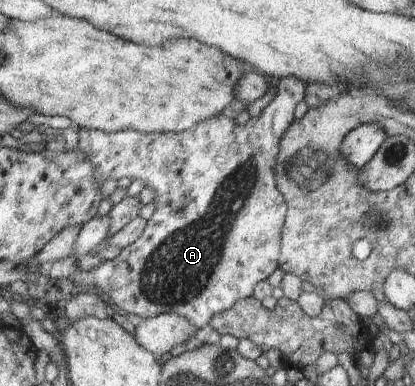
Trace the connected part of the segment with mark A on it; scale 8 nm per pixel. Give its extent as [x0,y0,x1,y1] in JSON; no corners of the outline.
[74,76,305,331]

